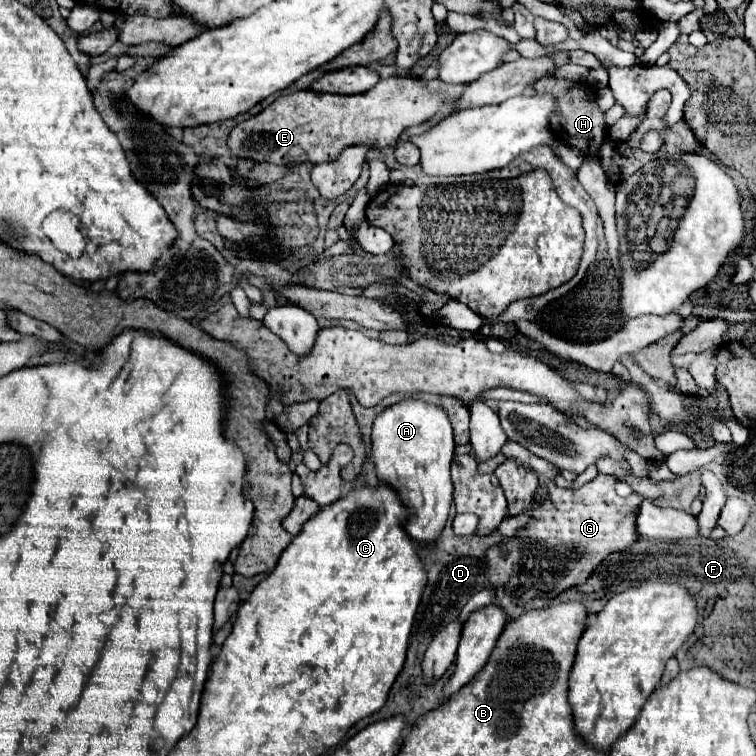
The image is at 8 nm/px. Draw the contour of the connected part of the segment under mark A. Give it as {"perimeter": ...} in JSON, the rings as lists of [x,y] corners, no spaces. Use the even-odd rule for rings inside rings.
{"perimeter":[[[419,399],[399,401],[375,417],[371,439],[379,481],[395,487],[401,495],[401,501],[409,509],[405,531],[415,541],[433,543],[445,527],[453,499],[449,467],[453,461],[455,441],[453,427],[445,415],[445,409]]]}

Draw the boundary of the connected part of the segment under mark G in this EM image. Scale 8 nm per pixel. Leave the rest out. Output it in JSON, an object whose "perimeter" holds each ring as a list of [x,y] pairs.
{"perimeter":[[[507,440],[497,457],[479,463],[479,471],[493,473],[497,463],[506,458],[535,469],[539,487],[547,489],[545,503],[533,511],[527,527],[505,541],[507,551],[497,545],[487,551],[489,585],[497,585],[495,603],[505,611],[507,619],[517,619],[531,609],[543,609],[561,591],[583,583],[609,553],[629,549],[637,539],[635,515],[643,497],[637,493],[625,499],[619,497],[615,493],[617,479],[611,475],[597,475],[577,491],[561,489],[551,481],[557,475],[557,467],[511,440]]]}

